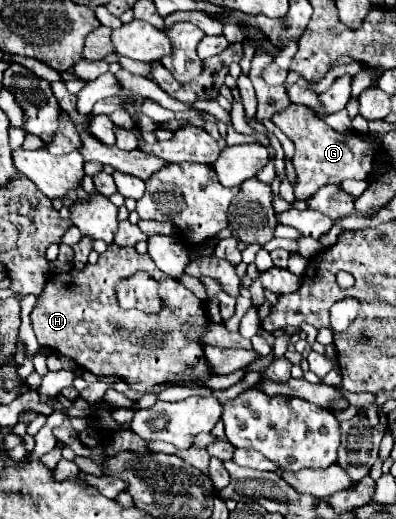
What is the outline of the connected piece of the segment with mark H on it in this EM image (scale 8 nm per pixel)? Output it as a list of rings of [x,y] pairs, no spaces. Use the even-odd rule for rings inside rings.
[[[110,244],[96,264],[86,264],[82,270],[72,268],[70,272],[52,274],[38,296],[30,320],[40,346],[48,346],[72,358],[92,374],[120,376],[138,392],[150,392],[154,384],[170,382],[174,374],[180,380],[182,376],[192,380],[210,374],[200,344],[206,320],[202,302],[178,280],[160,272],[148,254],[138,254],[134,248]],[[138,270],[148,272],[160,284],[158,292],[164,300],[164,310],[158,316],[124,310],[118,304],[114,284]],[[188,364],[194,364],[194,368],[190,370]]]

